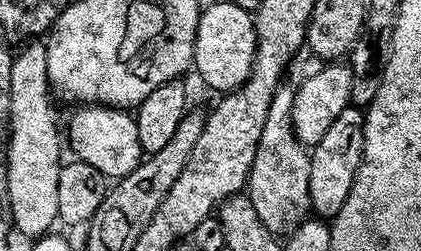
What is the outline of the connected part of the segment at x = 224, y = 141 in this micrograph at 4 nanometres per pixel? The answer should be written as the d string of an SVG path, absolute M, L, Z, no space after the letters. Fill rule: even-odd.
M293 30L293 46L261 46L261 38L256 38L251 73L239 88L220 95L215 109L206 113L205 130L201 130L201 138L197 138L193 154L189 154L189 162L185 162L185 170L177 174L177 180L157 206L158 212L171 218L210 216L223 201L246 189L247 175L251 173L261 130L269 114L269 102L273 102L273 94L284 83L283 75L291 59L300 55L306 38L307 32L301 30Z

